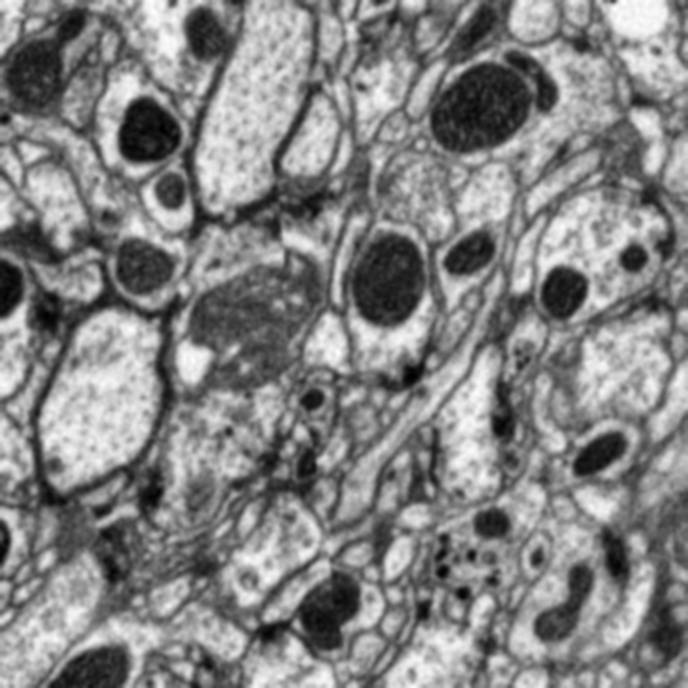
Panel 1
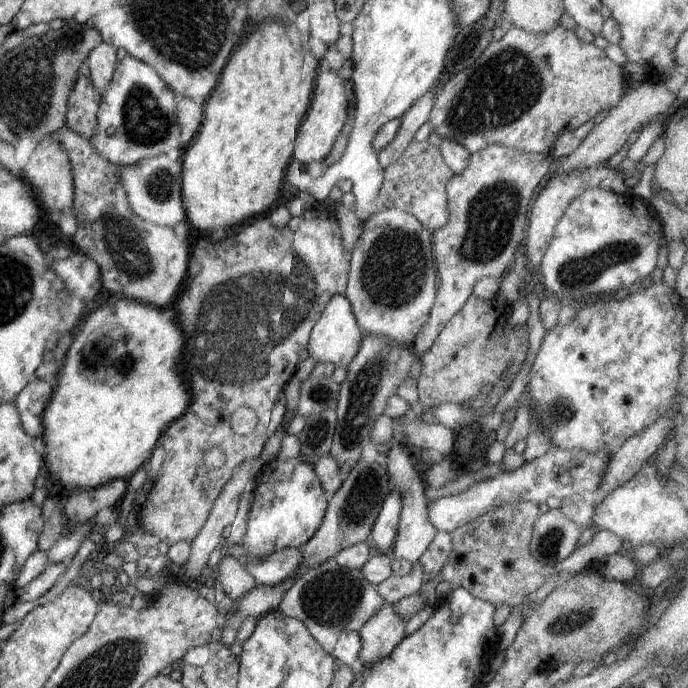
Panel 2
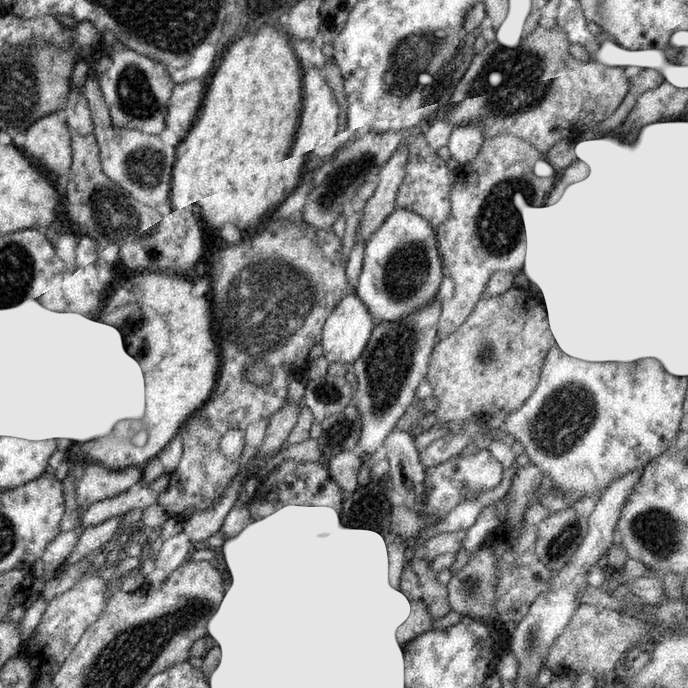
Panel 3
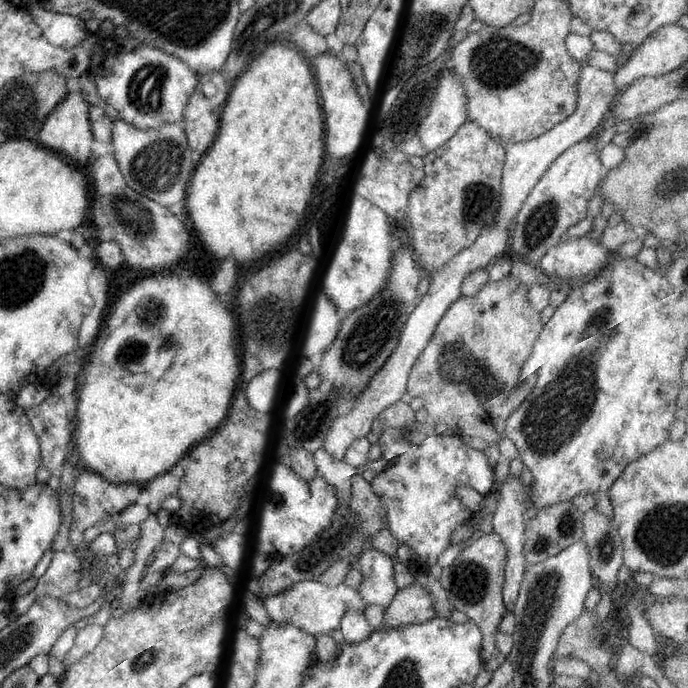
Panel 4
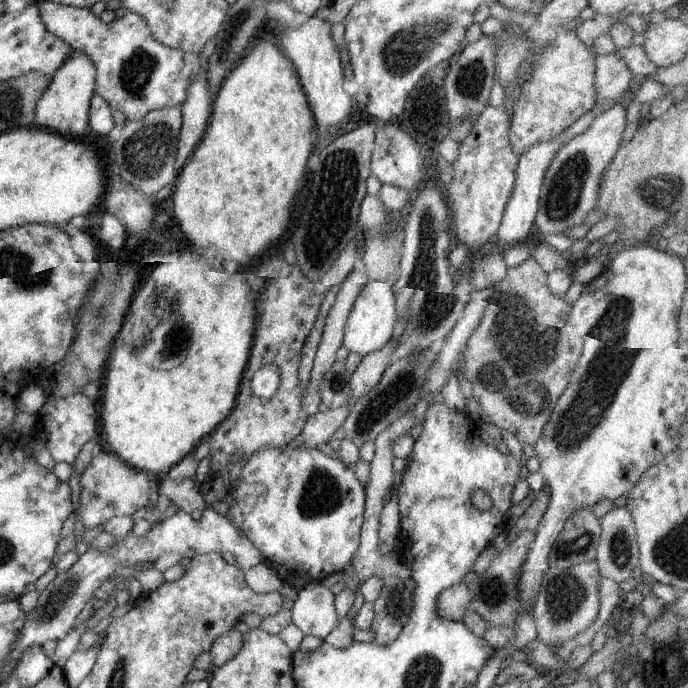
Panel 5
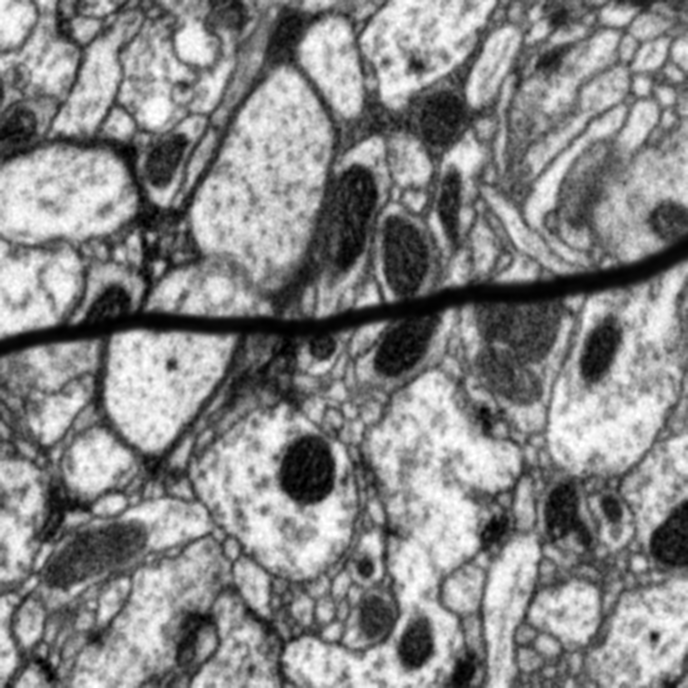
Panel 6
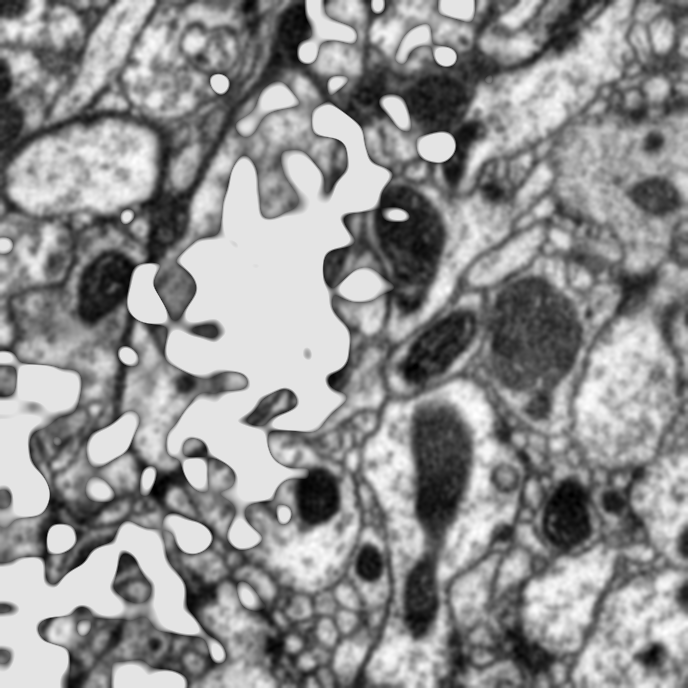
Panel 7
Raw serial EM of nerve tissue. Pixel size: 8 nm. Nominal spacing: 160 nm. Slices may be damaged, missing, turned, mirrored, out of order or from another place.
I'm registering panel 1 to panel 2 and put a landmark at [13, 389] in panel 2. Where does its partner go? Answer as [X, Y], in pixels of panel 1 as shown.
[17, 386]

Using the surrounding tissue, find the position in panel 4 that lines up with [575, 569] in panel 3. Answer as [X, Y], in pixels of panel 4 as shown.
[565, 565]

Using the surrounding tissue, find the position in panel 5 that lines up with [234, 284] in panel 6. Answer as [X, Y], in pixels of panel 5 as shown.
[220, 265]

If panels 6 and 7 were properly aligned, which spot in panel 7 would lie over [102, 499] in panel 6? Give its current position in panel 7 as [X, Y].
[104, 513]

